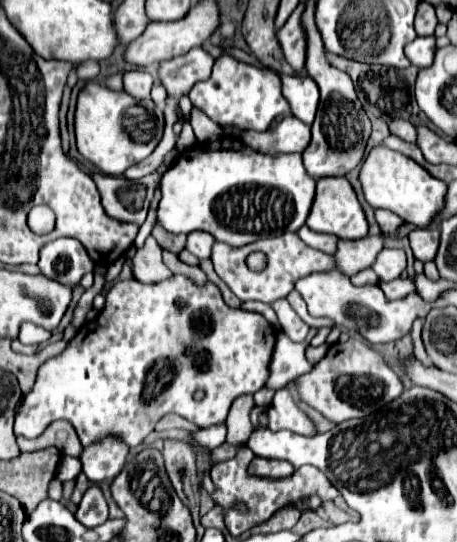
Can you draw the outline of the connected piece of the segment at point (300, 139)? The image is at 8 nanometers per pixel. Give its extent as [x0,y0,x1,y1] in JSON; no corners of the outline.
[243,116,311,152]

